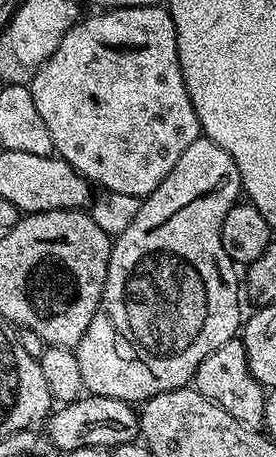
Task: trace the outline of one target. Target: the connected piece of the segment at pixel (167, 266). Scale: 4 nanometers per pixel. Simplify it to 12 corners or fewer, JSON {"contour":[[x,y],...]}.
{"contour":[[201,136],[115,235],[89,395],[183,390],[237,337],[238,164]]}

